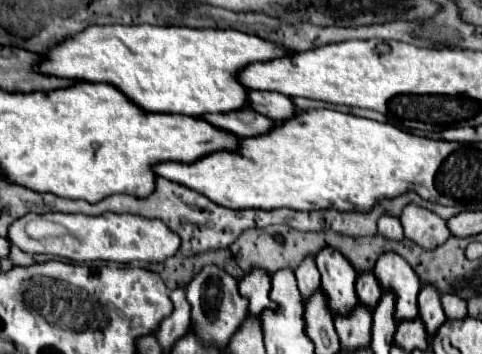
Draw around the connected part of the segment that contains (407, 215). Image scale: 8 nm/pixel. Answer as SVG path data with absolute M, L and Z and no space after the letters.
M414 203L404 207L400 221L404 225L404 237L416 241L418 245L424 245L426 249L434 249L450 237L450 231L442 217Z

